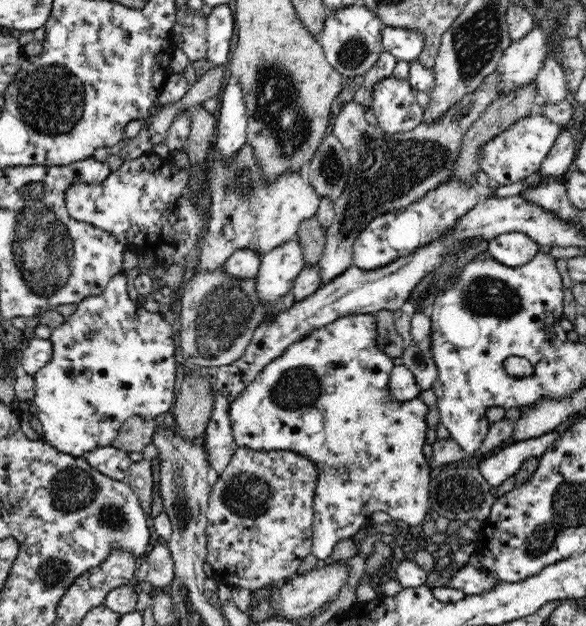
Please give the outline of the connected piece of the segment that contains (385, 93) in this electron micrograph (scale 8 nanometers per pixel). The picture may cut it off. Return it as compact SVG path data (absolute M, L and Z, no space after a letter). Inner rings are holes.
M392 74L387 75L374 83L371 89L374 99L371 109L378 118L379 129L384 133L399 134L414 129L420 122L424 121L424 112L418 106L414 91L407 79L396 78Z

